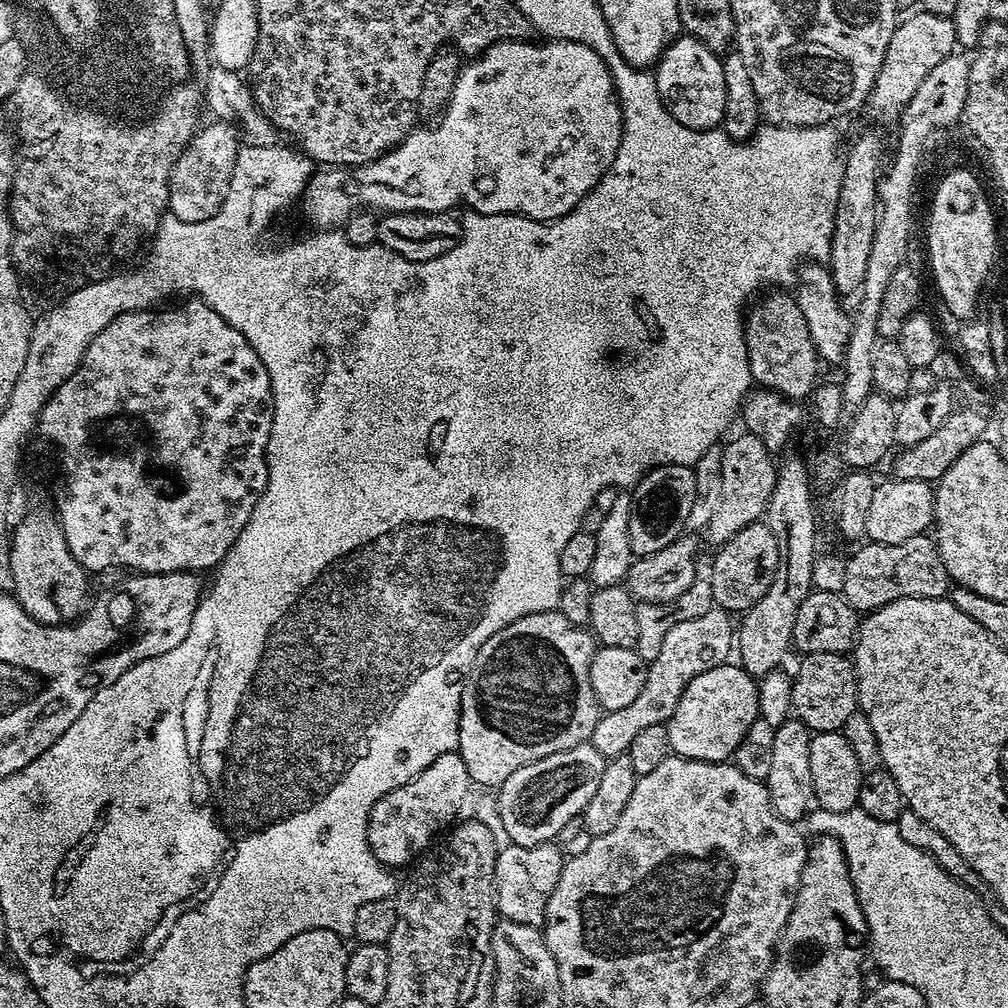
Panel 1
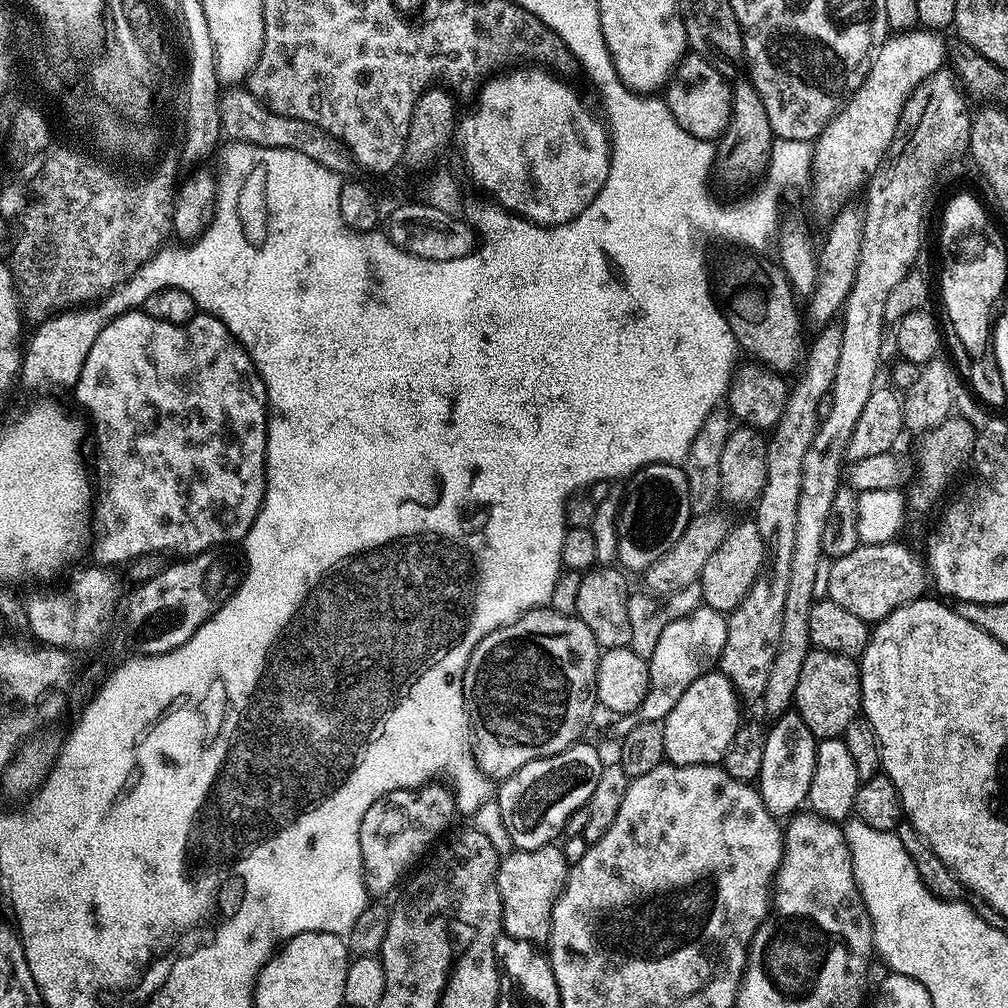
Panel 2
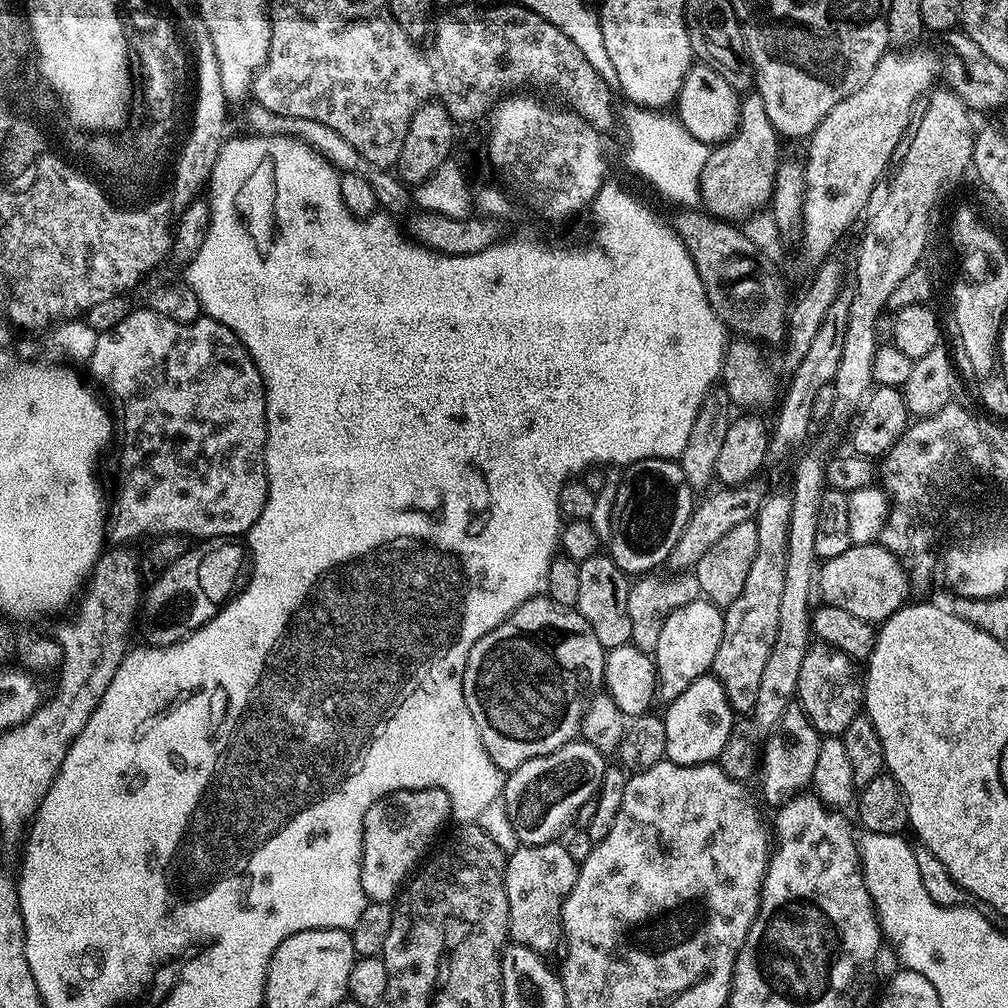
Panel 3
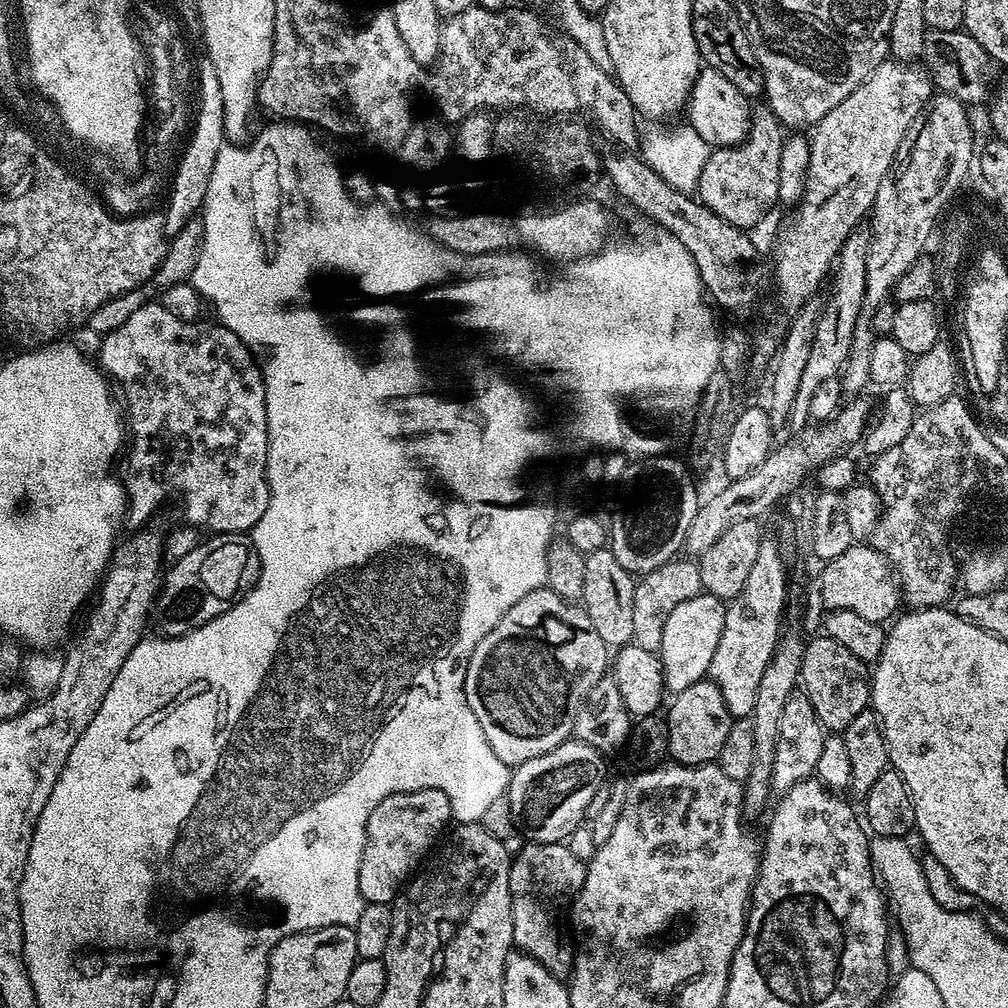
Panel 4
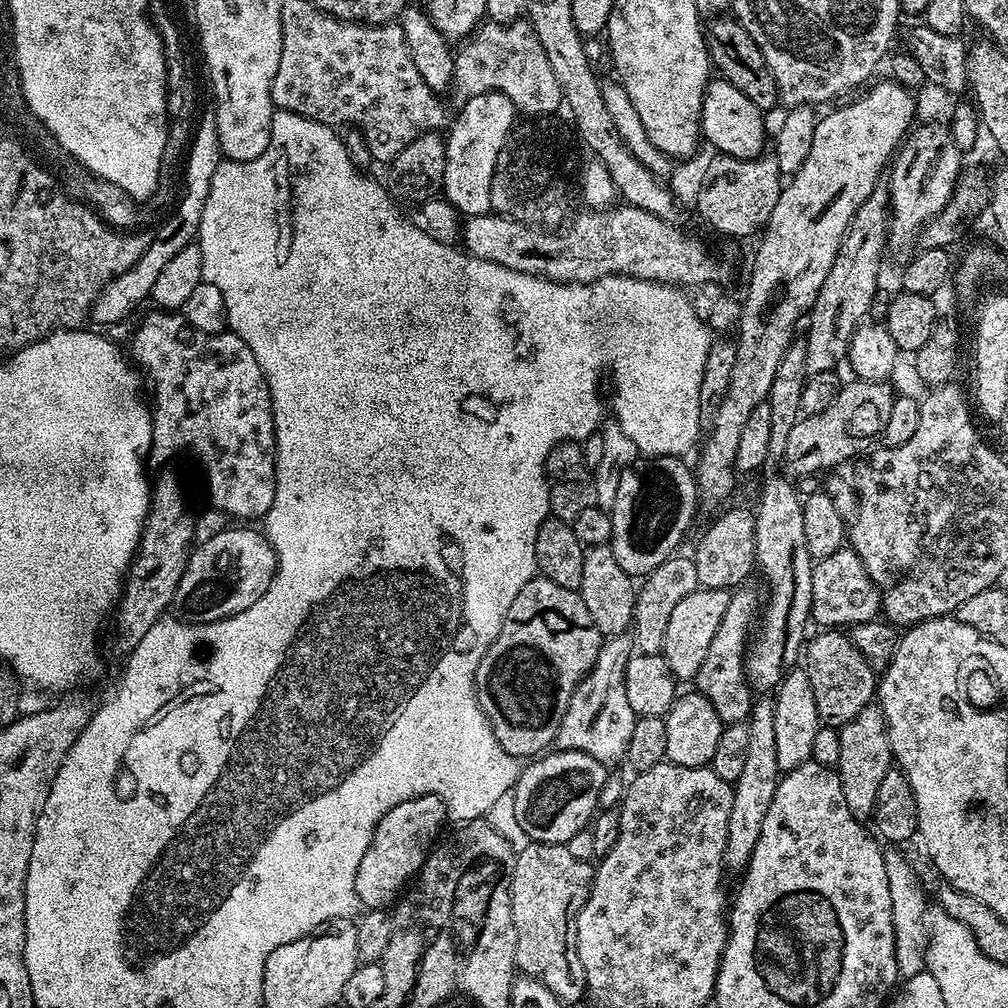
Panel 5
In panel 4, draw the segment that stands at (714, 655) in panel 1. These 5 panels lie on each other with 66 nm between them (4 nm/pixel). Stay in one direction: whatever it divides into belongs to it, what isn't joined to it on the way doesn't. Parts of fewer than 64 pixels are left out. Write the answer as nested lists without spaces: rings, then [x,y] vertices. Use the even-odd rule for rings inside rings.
[[[707,594],[686,598],[686,602],[681,602],[671,612],[670,618],[666,618],[658,655],[664,671],[664,687],[669,693],[686,690],[686,686],[694,686],[694,682],[707,677],[710,662],[714,659],[714,650],[718,650],[718,638],[722,638],[722,626],[725,622],[725,601]]]

